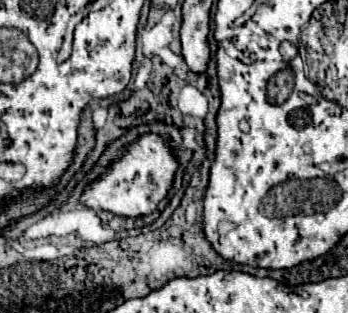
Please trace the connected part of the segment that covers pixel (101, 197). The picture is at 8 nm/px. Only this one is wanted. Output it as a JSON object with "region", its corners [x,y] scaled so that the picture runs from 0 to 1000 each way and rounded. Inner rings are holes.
{"region":[[[414,422],[356,479],[345,511],[310,524],[305,550],[241,601],[230,645],[264,671],[305,671],[356,696],[431,690],[448,677],[460,639],[471,639],[489,613],[511,537],[511,492],[500,486],[489,441],[443,422]]]}

